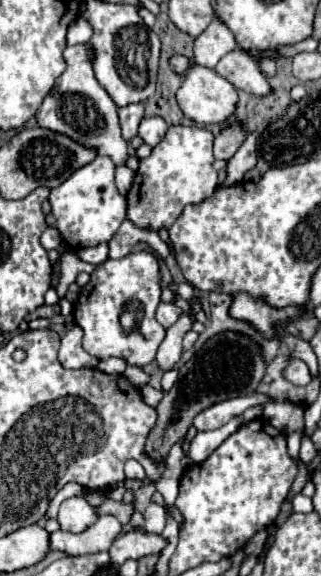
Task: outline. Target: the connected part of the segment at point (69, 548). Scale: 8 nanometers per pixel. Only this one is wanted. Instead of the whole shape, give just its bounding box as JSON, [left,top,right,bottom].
[50,516,122,556]

